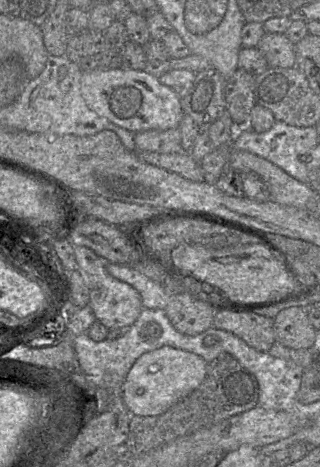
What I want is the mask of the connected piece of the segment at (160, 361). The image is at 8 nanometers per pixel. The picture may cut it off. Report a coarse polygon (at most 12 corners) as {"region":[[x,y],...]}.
{"region":[[145,352],[122,384],[131,415],[160,415],[202,383],[201,356]]}

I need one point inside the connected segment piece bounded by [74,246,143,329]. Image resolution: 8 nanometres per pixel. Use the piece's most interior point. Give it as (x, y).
(115, 304)

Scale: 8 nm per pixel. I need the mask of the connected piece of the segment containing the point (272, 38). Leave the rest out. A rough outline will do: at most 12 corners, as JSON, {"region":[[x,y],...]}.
{"region":[[265,33],[257,48],[269,68],[296,67],[295,44]]}

